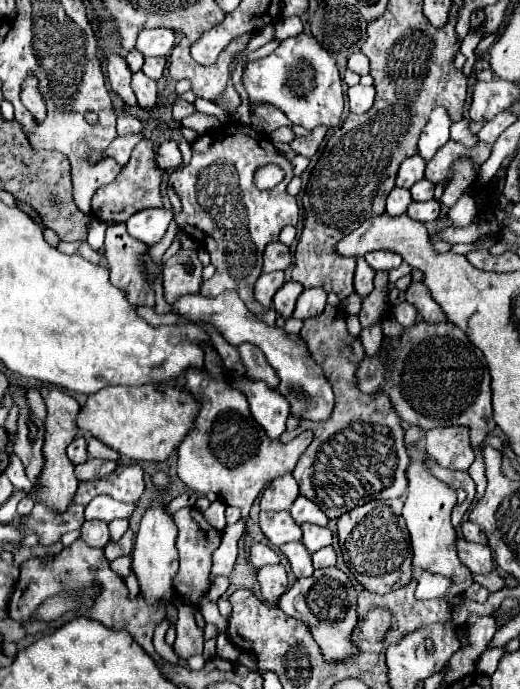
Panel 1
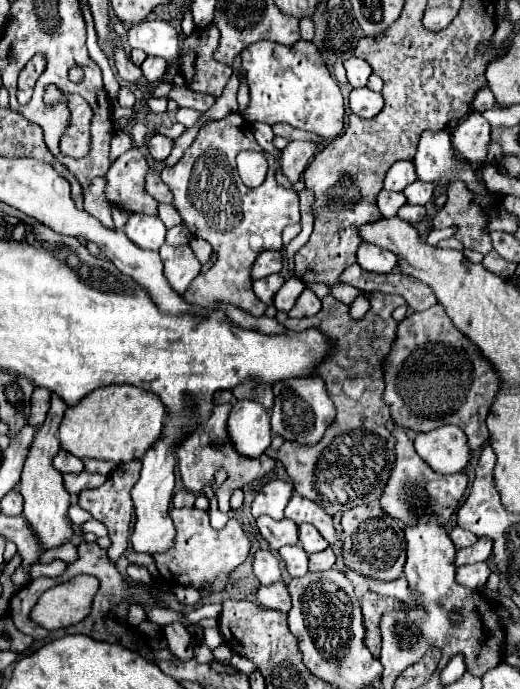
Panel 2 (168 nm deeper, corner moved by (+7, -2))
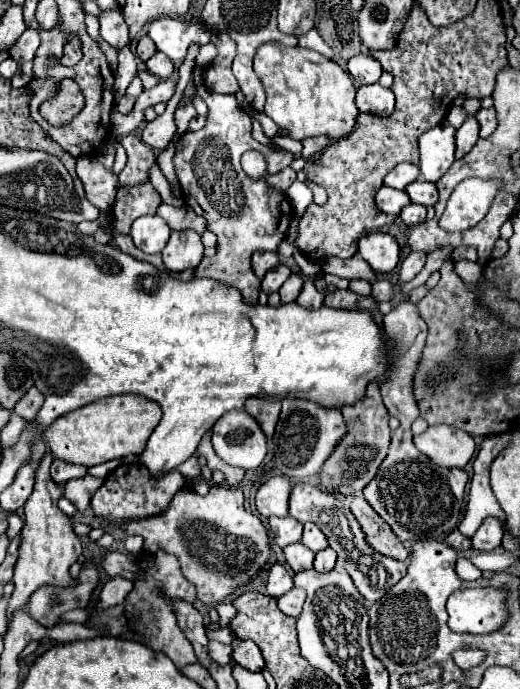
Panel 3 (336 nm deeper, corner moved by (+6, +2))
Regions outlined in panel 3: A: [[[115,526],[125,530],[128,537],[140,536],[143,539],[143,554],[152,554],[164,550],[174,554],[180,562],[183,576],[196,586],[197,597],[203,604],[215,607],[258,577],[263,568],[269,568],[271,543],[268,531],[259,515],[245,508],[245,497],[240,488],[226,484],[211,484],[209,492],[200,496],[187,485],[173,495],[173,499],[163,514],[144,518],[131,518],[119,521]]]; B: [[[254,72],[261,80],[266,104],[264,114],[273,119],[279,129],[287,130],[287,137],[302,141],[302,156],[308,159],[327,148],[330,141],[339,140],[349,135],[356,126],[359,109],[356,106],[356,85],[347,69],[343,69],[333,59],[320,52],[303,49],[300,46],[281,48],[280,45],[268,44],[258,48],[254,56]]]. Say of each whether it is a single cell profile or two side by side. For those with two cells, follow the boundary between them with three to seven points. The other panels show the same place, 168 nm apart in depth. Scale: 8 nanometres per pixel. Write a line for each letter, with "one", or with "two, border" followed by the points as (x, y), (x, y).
A: one
B: two, border (302, 141), (312, 136), (324, 136), (329, 141)

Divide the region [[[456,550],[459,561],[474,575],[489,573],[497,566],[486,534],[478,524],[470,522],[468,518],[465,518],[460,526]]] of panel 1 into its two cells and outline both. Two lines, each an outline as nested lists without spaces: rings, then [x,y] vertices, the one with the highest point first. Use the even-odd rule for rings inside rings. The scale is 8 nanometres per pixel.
[[[465,518],[465,520],[462,521],[459,536],[462,537],[462,540],[466,540],[470,543],[478,543],[478,545],[488,544],[487,536],[483,533],[483,530],[481,530],[475,522],[470,522],[468,518]]]
[[[459,536],[456,542],[456,550],[458,552],[459,561],[466,568],[469,568],[471,573],[486,574],[496,568],[492,548],[488,544],[470,543],[462,540]]]

